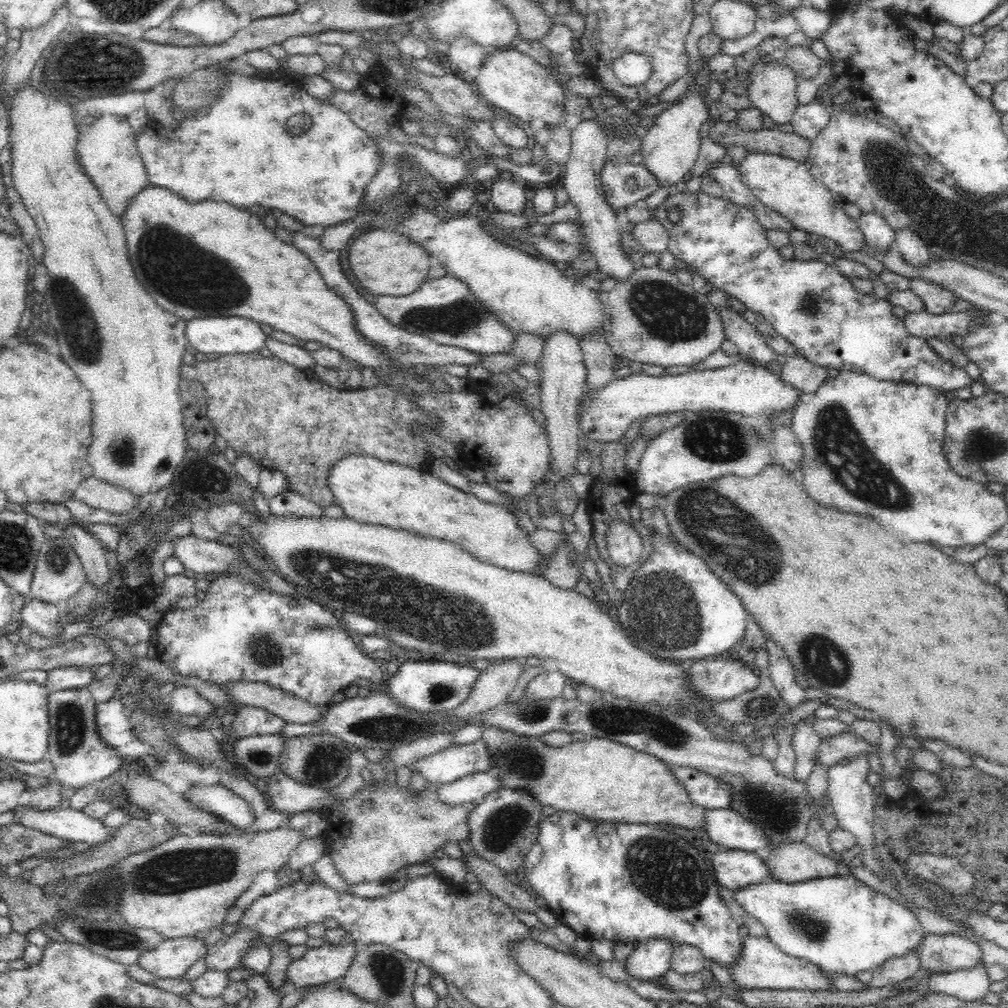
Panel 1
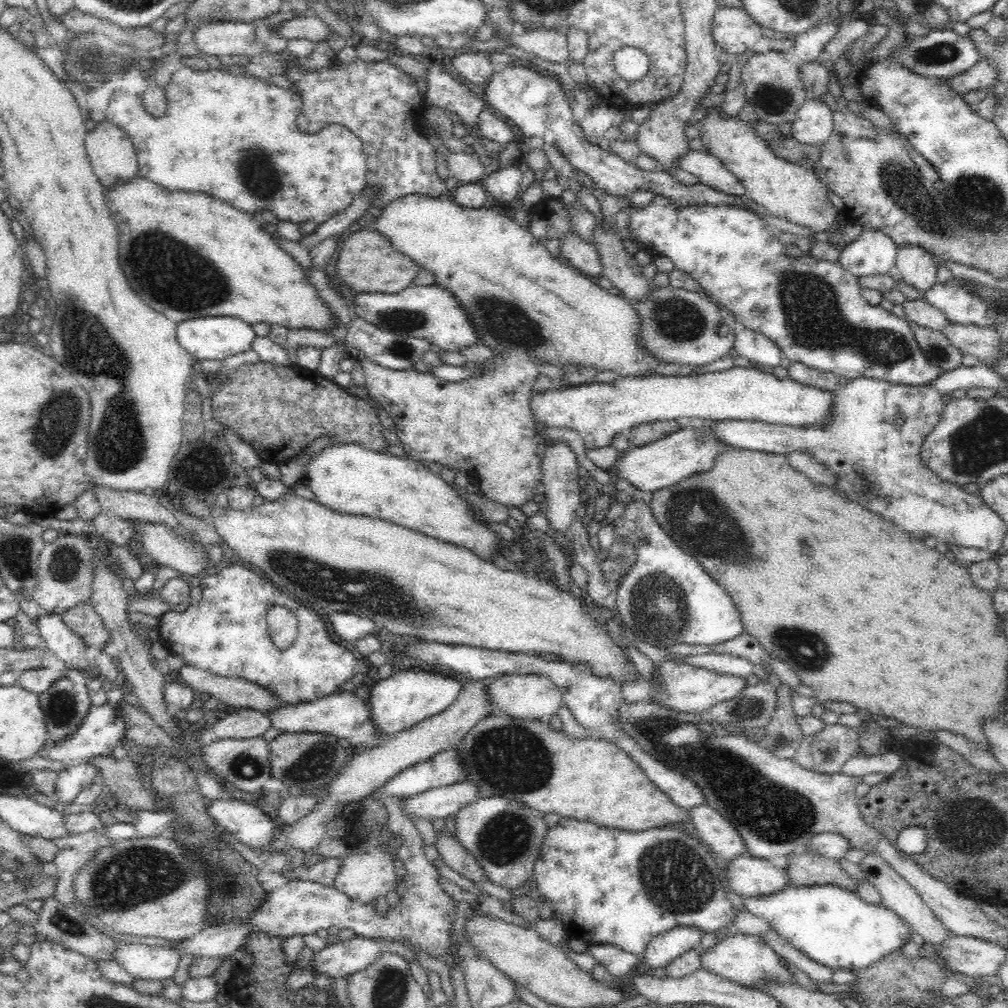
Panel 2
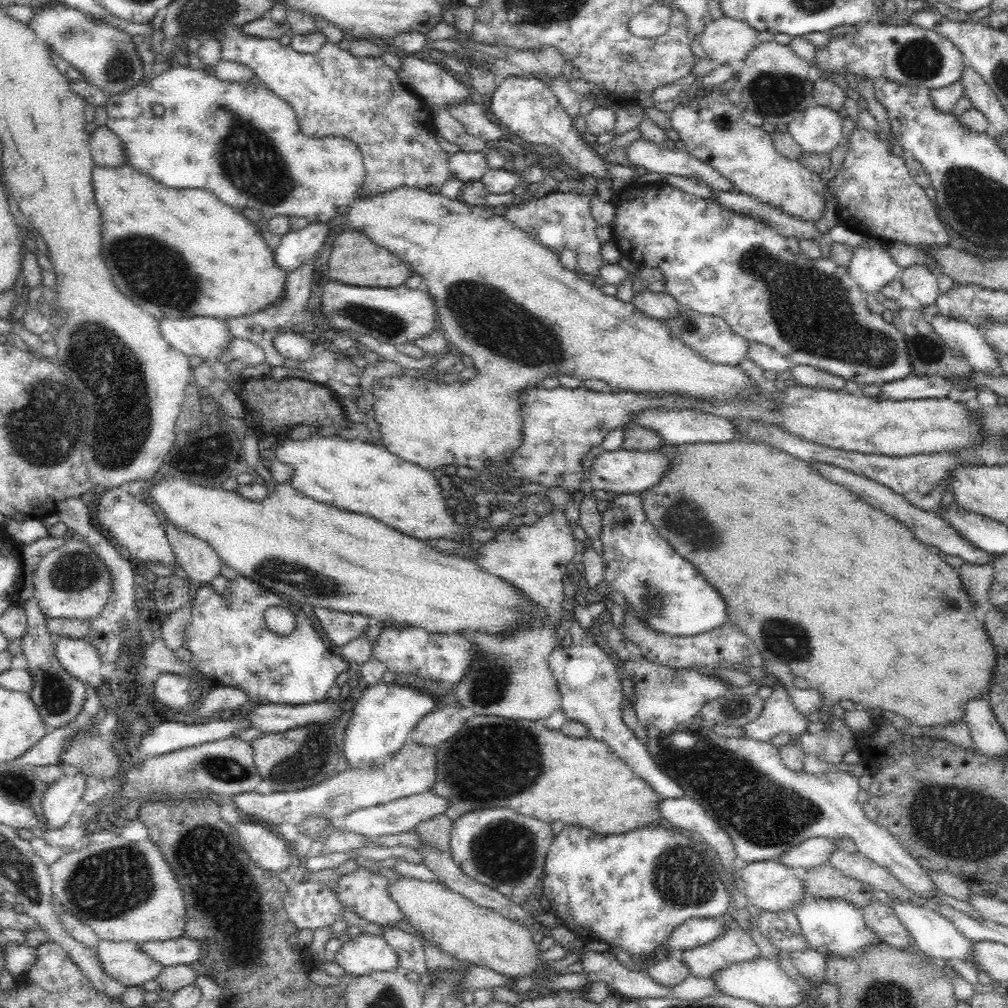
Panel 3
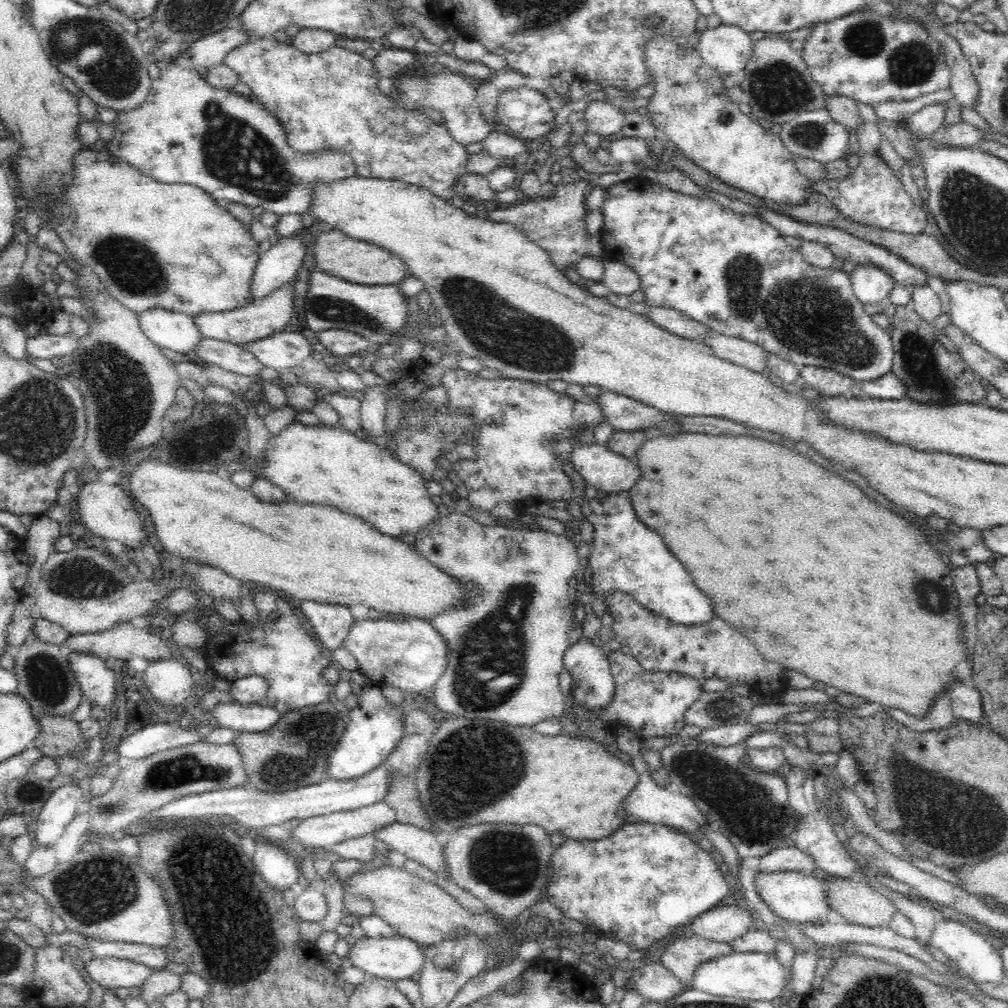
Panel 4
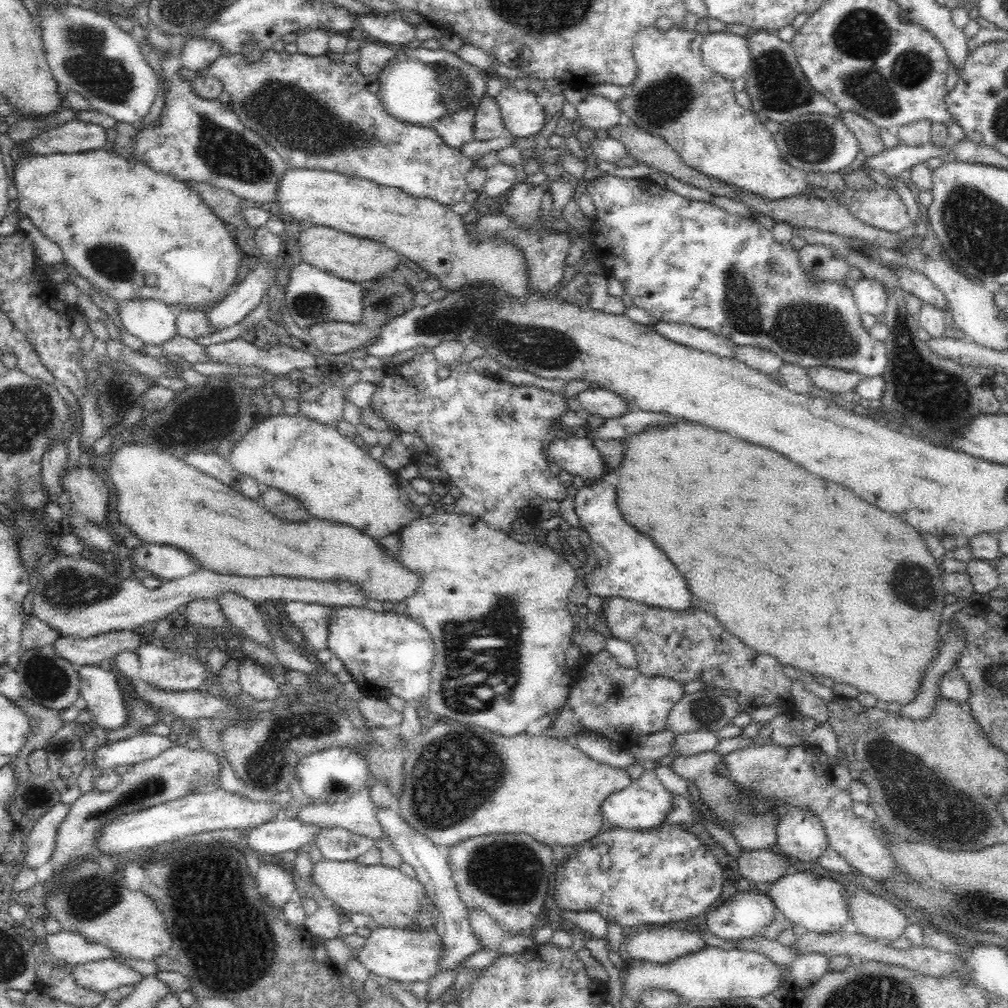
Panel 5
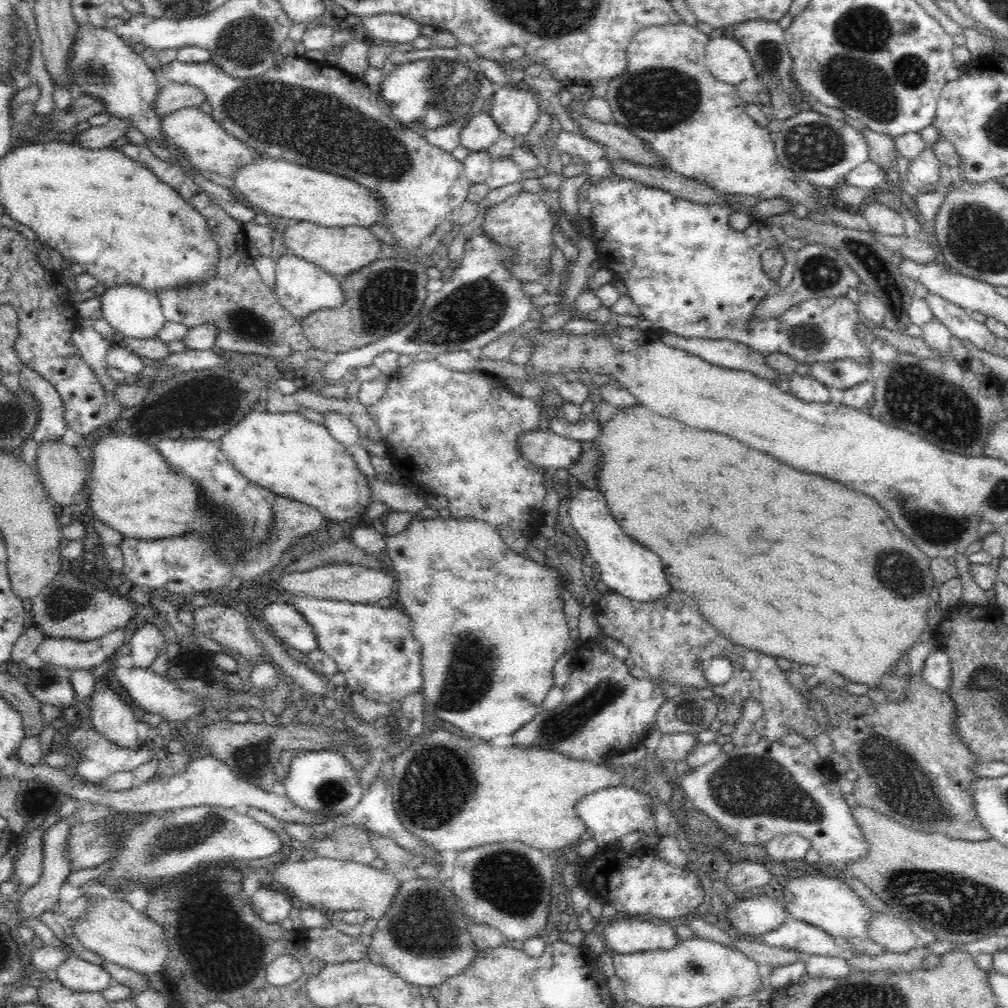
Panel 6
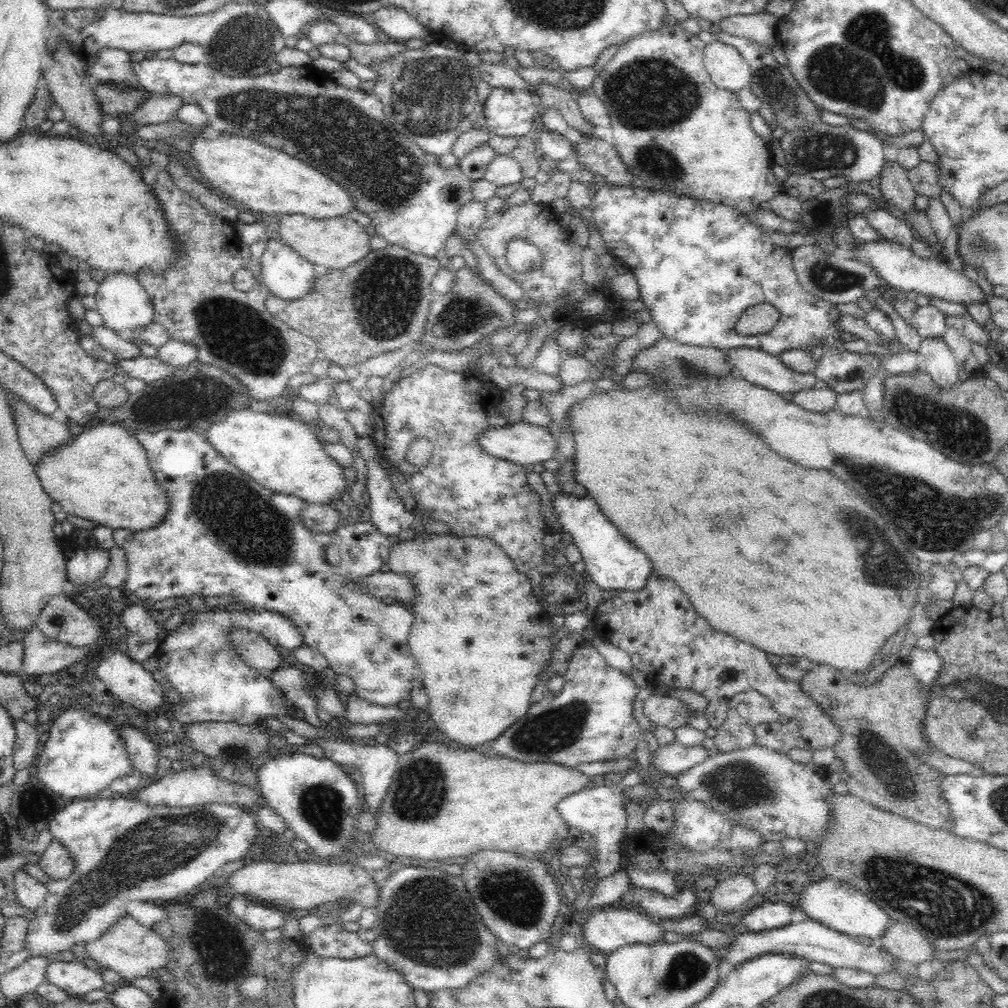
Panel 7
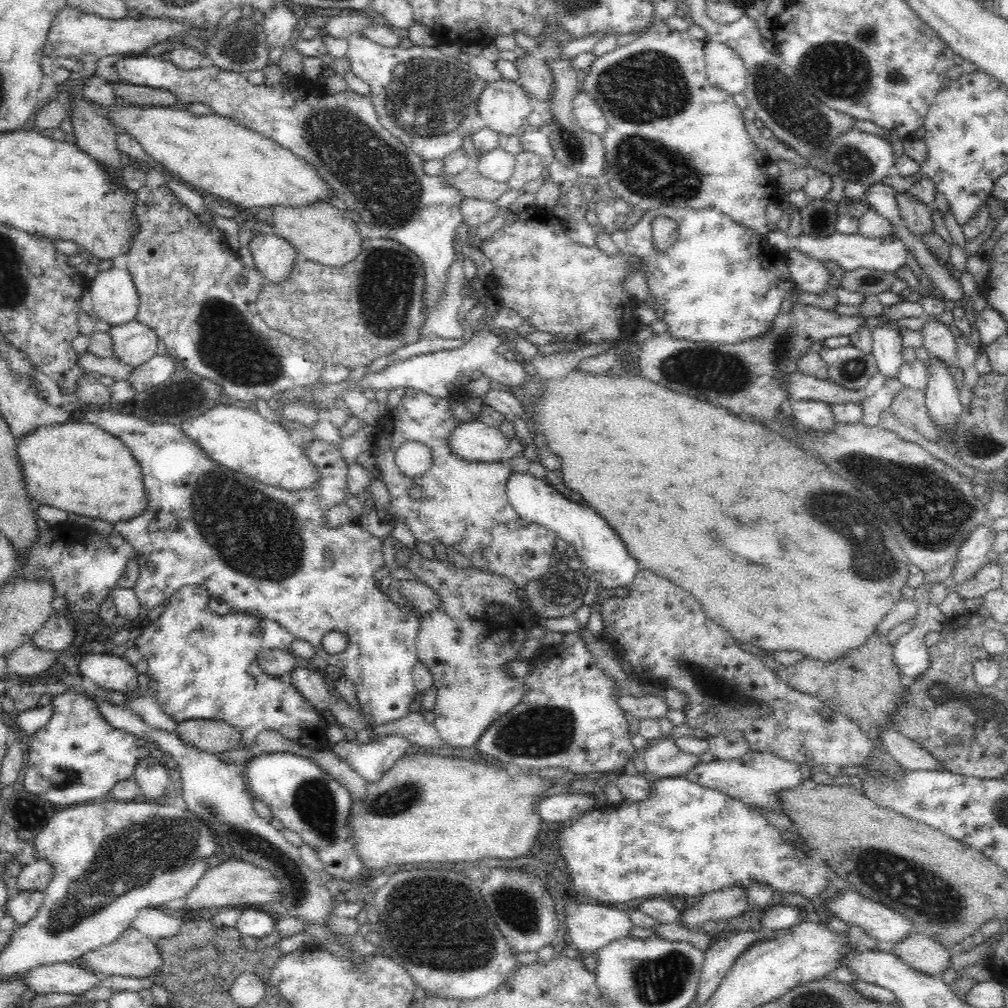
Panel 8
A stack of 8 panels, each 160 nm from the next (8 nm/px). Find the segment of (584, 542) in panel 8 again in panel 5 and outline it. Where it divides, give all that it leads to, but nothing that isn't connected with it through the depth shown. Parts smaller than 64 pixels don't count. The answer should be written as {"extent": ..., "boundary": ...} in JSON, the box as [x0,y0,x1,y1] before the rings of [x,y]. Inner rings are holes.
{"extent":[574,480,696,612],"boundary":[[[602,480],[586,484],[574,492],[574,511],[579,518],[580,528],[590,537],[592,555],[600,563],[595,573],[585,578],[584,584],[589,594],[600,597],[620,597],[647,604],[653,607],[670,608],[684,612],[696,607],[682,580],[666,554],[638,530],[622,520],[622,513],[617,508],[617,495],[614,486]]]}

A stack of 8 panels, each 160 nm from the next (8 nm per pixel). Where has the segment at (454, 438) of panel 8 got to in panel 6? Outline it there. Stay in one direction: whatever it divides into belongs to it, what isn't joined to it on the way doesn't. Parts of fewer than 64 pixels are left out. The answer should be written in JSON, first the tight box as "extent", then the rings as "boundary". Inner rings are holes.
{"extent":[517,429,581,471],"boundary":[[[542,429],[520,433],[517,439],[518,451],[524,459],[552,471],[568,469],[580,457],[581,444]]]}

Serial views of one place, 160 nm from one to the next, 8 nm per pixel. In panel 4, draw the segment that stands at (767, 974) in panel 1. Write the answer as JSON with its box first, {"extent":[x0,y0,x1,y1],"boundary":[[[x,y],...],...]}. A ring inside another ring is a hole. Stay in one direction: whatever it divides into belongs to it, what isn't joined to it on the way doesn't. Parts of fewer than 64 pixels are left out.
{"extent":[659,935,733,991],"boundary":[[[693,935],[690,938],[675,938],[669,946],[666,946],[659,959],[660,964],[678,978],[684,991],[690,988],[695,969],[702,962],[727,956],[732,952],[733,949],[726,942],[714,942]]]}

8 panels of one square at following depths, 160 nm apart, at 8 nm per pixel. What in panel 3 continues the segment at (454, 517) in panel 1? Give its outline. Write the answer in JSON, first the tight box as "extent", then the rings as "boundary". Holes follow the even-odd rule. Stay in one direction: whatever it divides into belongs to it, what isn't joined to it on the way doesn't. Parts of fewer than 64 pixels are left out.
{"extent":[276,434,468,541],"boundary":[[[315,434],[303,440],[287,439],[279,443],[276,457],[280,463],[290,465],[293,472],[286,484],[290,484],[299,494],[310,499],[344,511],[371,516],[398,532],[423,541],[432,538],[454,540],[468,535],[467,531],[452,519],[452,511],[446,508],[445,499],[440,495],[441,486],[437,474],[399,459],[380,444],[347,440],[338,435],[322,437]]]}

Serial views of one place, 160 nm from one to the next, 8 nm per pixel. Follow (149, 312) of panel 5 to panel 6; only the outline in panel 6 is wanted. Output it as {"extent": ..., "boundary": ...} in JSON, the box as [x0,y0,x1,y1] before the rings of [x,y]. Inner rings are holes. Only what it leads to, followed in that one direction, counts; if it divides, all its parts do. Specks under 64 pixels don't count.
{"extent":[100,283,164,339],"boundary":[[[132,283],[106,287],[100,296],[102,316],[122,336],[130,338],[146,339],[155,337],[156,332],[162,328],[164,315],[158,297],[145,288]]]}

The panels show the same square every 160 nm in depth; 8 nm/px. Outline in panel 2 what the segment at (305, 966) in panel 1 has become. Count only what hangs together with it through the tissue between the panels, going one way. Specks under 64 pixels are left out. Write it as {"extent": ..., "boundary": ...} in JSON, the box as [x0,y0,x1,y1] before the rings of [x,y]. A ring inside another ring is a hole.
{"extent":[310,936,384,979],"boundary":[[[355,936],[355,938],[338,941],[327,945],[326,948],[315,952],[310,965],[318,976],[328,975],[332,979],[354,975],[362,972],[378,960],[384,948],[382,944],[370,937]]]}

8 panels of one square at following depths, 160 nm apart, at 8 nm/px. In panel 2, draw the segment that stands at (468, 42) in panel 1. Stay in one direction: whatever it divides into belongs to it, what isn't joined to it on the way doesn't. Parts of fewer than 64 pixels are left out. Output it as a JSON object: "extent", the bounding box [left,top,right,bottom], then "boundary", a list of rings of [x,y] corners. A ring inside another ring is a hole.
{"extent":[453,51,494,88],"boundary":[[[472,51],[470,54],[456,55],[453,70],[473,85],[485,88],[493,76],[494,60],[486,53]]]}

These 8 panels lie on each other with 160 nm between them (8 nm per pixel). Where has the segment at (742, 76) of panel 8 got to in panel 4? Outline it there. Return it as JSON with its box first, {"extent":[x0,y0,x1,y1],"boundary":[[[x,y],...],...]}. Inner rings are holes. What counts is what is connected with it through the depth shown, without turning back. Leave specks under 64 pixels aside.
{"extent":[696,24,753,77],"boundary":[[[718,24],[702,32],[696,49],[706,65],[732,77],[745,69],[753,53],[753,41],[738,26]]]}

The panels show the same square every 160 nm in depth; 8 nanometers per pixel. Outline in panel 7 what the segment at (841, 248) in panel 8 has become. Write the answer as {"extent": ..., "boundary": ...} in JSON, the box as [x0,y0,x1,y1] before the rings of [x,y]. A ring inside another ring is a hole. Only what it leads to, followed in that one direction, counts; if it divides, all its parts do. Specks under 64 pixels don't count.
{"extent":[850,238,986,304],"boundary":[[[882,238],[874,242],[859,241],[850,248],[852,258],[858,262],[870,265],[882,278],[882,282],[895,289],[906,291],[915,290],[920,294],[942,298],[948,302],[968,304],[968,302],[981,302],[986,304],[986,295],[976,283],[973,275],[964,275],[961,271],[948,267],[944,257],[932,256],[927,259],[918,257],[910,247],[904,247],[897,242]]]}

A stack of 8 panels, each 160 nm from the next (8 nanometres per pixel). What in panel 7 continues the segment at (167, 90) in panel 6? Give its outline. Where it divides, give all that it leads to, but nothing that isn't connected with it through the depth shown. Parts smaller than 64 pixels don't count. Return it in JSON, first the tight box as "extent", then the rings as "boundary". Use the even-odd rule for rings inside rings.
{"extent":[122,96,185,135],"boundary":[[[154,96],[146,99],[142,105],[131,112],[133,121],[122,121],[122,130],[126,134],[132,135],[134,126],[144,126],[144,124],[160,124],[169,121],[177,114],[177,110],[185,102],[176,96]]]}

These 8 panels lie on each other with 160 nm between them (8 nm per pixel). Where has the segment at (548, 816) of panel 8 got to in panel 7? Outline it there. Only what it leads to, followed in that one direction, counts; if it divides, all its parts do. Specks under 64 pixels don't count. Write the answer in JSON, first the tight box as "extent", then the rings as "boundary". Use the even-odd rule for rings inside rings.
{"extent":[556,762,642,878],"boundary":[[[636,762],[635,766],[624,774],[624,778],[619,784],[612,784],[611,786],[597,784],[595,787],[587,787],[580,792],[574,792],[558,800],[556,811],[569,826],[576,826],[581,831],[586,832],[591,836],[591,840],[595,840],[597,846],[596,864],[592,866],[590,874],[604,878],[613,875],[619,869],[621,864],[622,854],[619,850],[619,843],[624,836],[624,828],[626,828],[626,812],[622,804],[629,802],[622,795],[622,788],[627,786],[636,786],[642,782],[642,767]]]}

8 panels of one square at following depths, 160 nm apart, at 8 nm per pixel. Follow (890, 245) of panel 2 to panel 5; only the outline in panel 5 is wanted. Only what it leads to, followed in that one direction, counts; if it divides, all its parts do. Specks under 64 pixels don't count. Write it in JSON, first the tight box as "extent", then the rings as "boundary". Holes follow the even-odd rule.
{"extent":[851,277,887,319],"boundary":[[[868,277],[856,282],[851,289],[856,306],[861,313],[868,313],[881,319],[887,307],[887,296],[882,283]]]}

